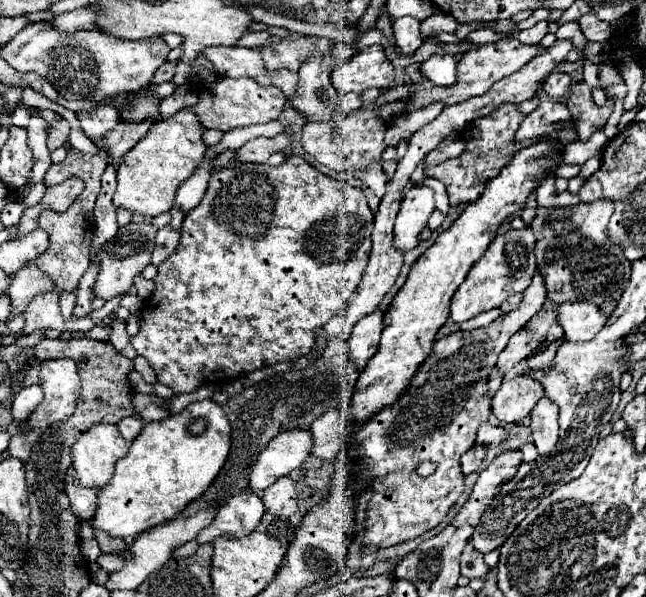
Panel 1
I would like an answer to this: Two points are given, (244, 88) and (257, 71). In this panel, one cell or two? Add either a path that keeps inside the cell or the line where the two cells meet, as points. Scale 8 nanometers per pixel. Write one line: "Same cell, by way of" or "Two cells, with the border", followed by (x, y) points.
Two cells, with the border (219, 76), (229, 78), (249, 77), (263, 86), (276, 86), (281, 89), (285, 98), (288, 99)

